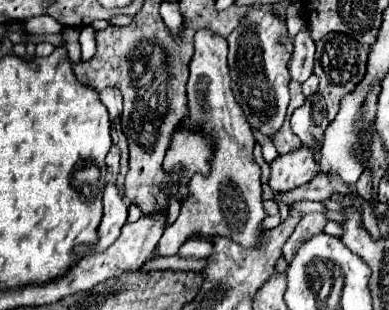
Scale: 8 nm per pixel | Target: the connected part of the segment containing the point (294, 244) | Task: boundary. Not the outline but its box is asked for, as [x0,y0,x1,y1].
[282,212,326,262]

